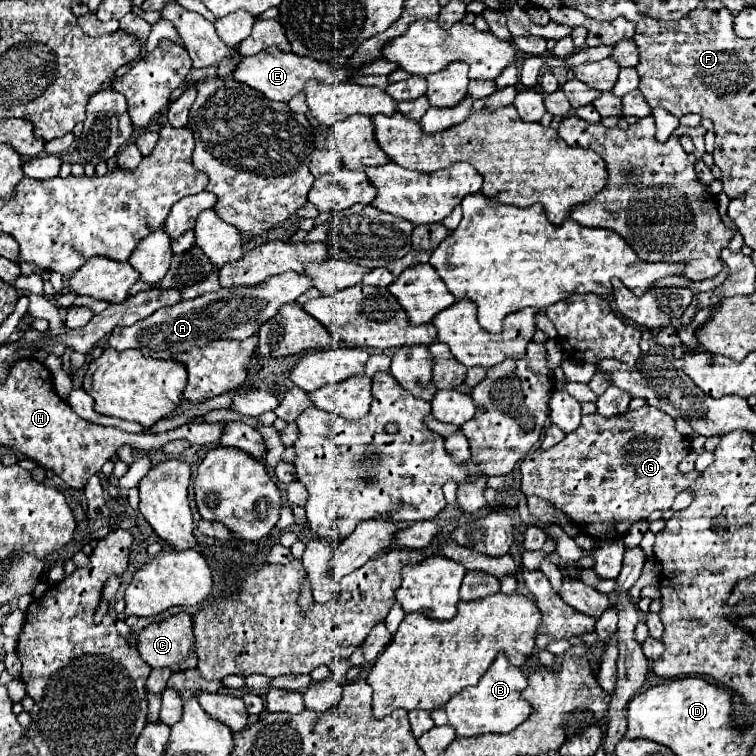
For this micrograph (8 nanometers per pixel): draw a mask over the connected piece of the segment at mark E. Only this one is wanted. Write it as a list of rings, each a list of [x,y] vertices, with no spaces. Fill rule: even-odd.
[[[268,47],[266,51],[252,55],[252,57],[240,57],[240,63],[236,71],[232,73],[232,79],[242,81],[246,85],[252,85],[252,89],[258,89],[272,101],[284,101],[288,103],[296,93],[304,91],[306,81],[316,79],[320,83],[340,83],[348,81],[348,73],[342,67],[330,65],[328,61],[316,61],[312,57],[300,57],[294,53],[282,53],[276,47]]]

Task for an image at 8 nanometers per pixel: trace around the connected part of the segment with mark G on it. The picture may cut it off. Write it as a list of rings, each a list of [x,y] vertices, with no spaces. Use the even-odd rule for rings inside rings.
[[[645,405],[620,417],[604,419],[600,415],[584,415],[582,425],[568,433],[566,439],[552,449],[536,449],[520,465],[524,495],[538,495],[568,515],[580,533],[588,533],[600,541],[620,539],[632,523],[646,519],[656,509],[670,509],[674,497],[684,491],[700,473],[680,473],[678,463],[690,453],[690,439],[680,435],[675,420],[666,413]]]

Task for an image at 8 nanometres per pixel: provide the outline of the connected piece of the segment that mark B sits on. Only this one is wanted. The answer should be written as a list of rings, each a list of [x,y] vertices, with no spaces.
[[[498,653],[494,665],[484,673],[476,687],[466,687],[452,695],[444,709],[434,709],[432,719],[436,725],[452,725],[458,737],[478,737],[484,733],[510,733],[532,713],[528,701],[522,699],[522,691],[528,687],[522,669],[508,663],[504,653]]]

